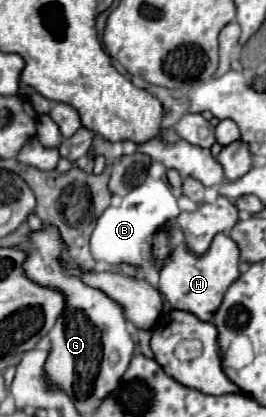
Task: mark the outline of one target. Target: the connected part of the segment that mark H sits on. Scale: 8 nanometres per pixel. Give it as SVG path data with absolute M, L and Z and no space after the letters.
M226 234L214 236L210 248L202 256L190 252L184 244L180 244L164 258L160 266L158 292L164 296L170 308L192 312L196 314L196 318L210 322L224 298L226 288L240 276L238 264L238 246Z

